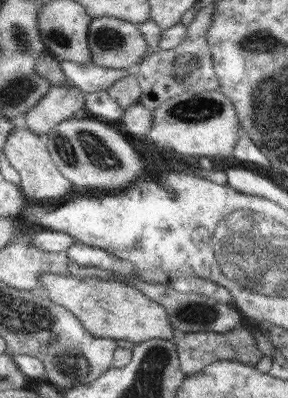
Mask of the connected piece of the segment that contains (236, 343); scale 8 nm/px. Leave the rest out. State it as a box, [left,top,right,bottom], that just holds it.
[173,326,264,376]

